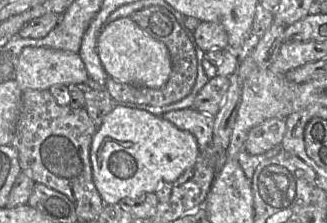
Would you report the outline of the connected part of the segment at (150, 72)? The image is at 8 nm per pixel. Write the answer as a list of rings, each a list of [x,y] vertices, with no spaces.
[[[130,17],[106,24],[97,37],[96,47],[103,68],[119,82],[160,88],[169,80],[172,64],[168,48],[147,35]]]

